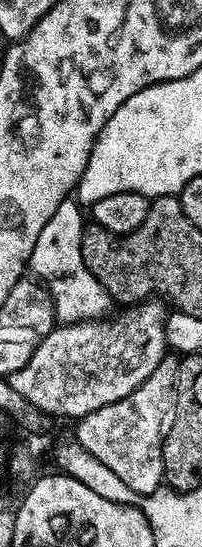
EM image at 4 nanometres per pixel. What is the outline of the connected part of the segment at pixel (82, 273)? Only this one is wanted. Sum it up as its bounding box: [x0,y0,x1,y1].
[28,199,111,324]

